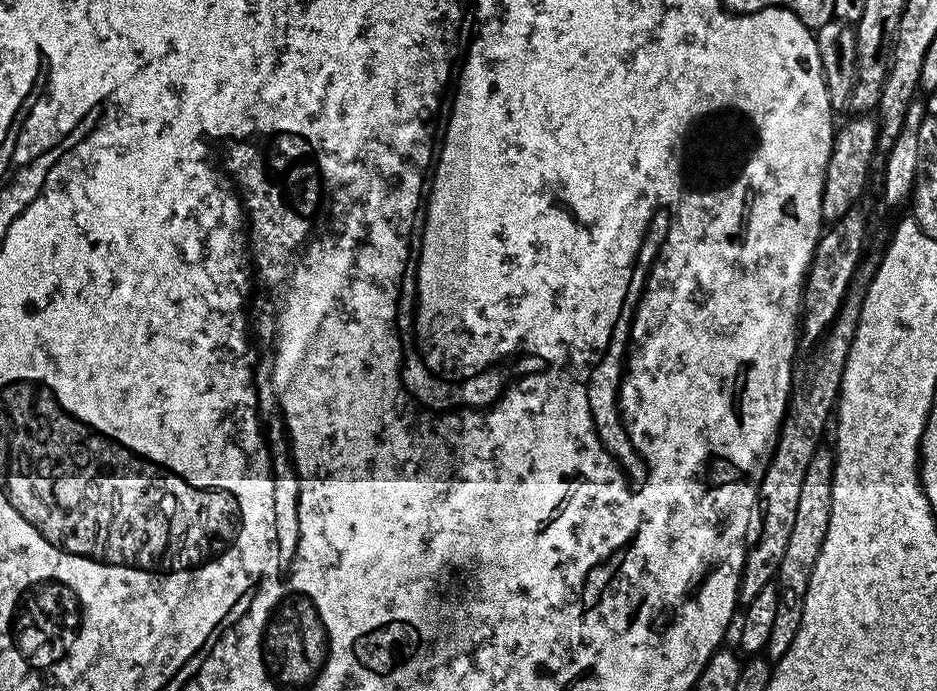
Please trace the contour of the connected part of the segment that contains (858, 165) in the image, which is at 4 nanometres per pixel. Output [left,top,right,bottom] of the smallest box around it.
[822,114,880,221]

